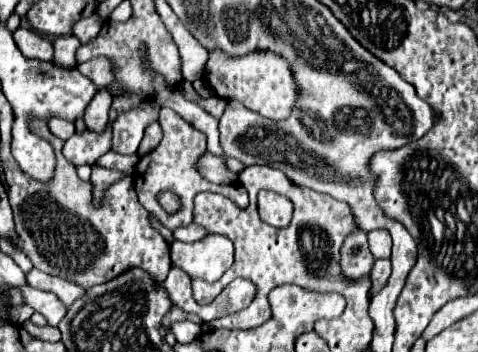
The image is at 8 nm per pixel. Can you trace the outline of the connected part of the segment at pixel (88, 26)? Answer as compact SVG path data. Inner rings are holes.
M90 16L90 18L78 20L78 22L74 24L74 28L72 28L72 34L74 34L82 44L86 44L90 38L98 36L100 28L102 28L100 16Z

